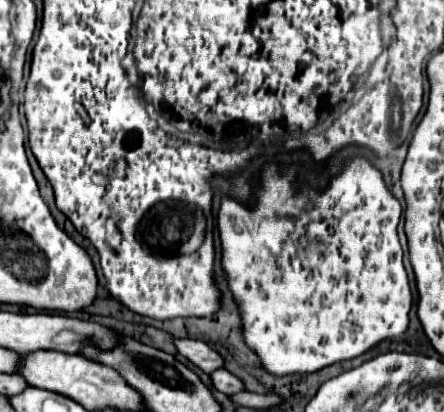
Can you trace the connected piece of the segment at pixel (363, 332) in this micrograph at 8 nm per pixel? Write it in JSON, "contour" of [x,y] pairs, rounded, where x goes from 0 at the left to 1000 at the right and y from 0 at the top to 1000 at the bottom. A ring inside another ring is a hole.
{"contour":[[[795,383],[782,393],[773,422],[764,432],[755,432],[732,466],[714,473],[705,466],[680,466],[678,473],[673,466],[660,476],[660,461],[664,461],[664,408],[637,413],[628,403],[601,403],[588,456],[583,456],[579,505],[556,510],[552,500],[543,500],[525,485],[502,485],[489,532],[500,597],[498,638],[511,660],[516,694],[520,694],[529,728],[538,738],[538,752],[543,752],[552,830],[565,835],[565,845],[588,869],[592,888],[619,913],[646,913],[646,908],[669,908],[669,903],[709,903],[741,883],[755,883],[768,874],[791,874],[791,869],[827,854],[831,845],[840,845],[845,835],[854,835],[867,820],[908,811],[921,786],[921,752],[926,752],[926,728],[930,728],[926,704],[921,704],[917,660],[908,650],[908,607],[903,607],[903,592],[894,578],[894,544],[899,544],[908,505],[885,481],[885,471],[872,461],[867,442],[858,432],[858,417],[845,403],[836,403],[822,383]]]}

